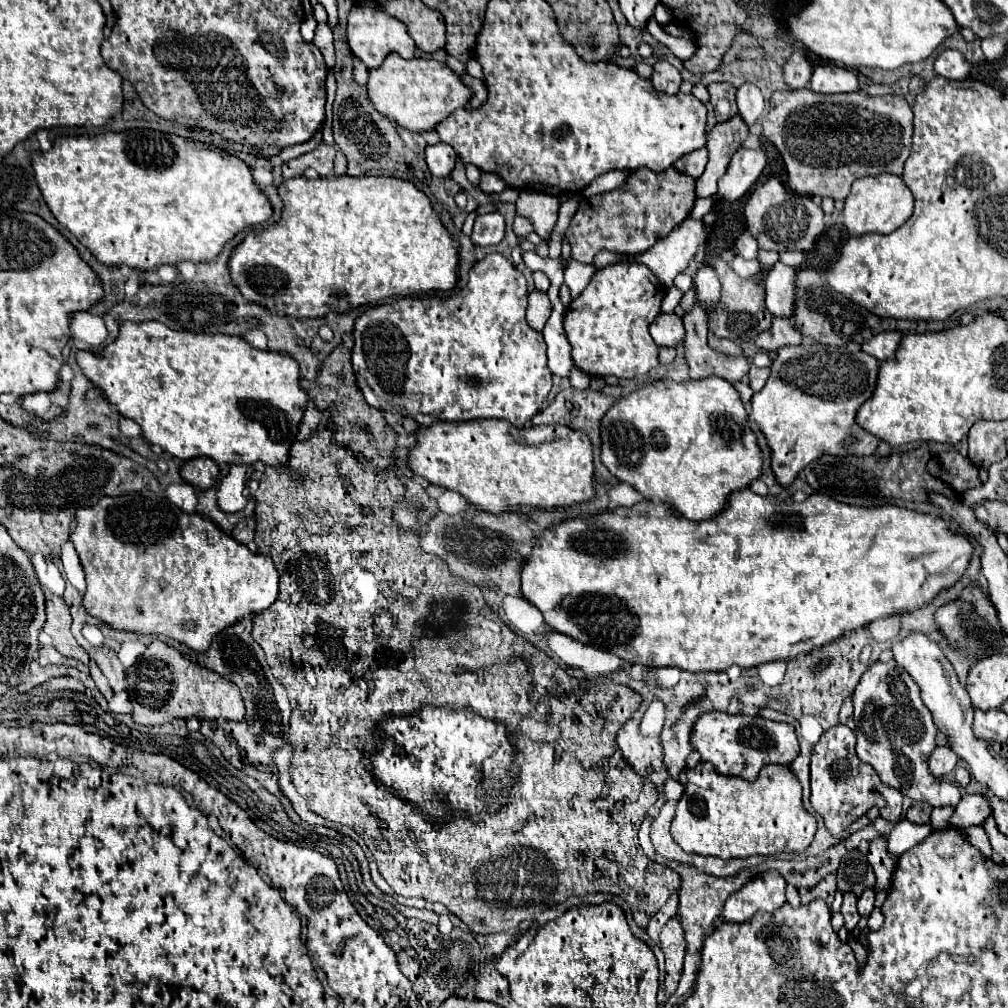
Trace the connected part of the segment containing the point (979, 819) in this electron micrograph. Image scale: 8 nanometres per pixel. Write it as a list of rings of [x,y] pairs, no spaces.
[[[987,793],[963,795],[961,803],[955,807],[951,825],[955,825],[957,829],[965,829],[971,825],[983,825],[989,815],[991,815],[991,809],[989,809]]]

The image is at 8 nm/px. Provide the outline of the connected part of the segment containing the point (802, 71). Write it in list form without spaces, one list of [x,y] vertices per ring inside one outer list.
[[[793,51],[793,55],[783,65],[785,83],[791,89],[803,89],[803,87],[807,87],[809,81],[811,81],[811,73],[813,73],[813,67],[807,61],[807,57],[805,57],[803,51]]]

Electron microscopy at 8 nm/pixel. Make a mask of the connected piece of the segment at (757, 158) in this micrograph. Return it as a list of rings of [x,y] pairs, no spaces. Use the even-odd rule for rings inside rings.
[[[737,149],[727,173],[719,179],[719,195],[727,201],[739,201],[765,169],[765,153],[755,149]]]

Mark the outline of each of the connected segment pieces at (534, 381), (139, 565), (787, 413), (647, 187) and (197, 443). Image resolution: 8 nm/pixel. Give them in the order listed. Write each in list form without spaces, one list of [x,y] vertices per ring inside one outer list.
[[[491,253],[475,263],[467,287],[453,295],[405,297],[369,307],[357,317],[353,327],[353,371],[367,403],[399,417],[411,417],[421,427],[429,427],[435,421],[471,421],[485,417],[505,419],[515,427],[525,427],[541,409],[551,389],[545,339],[525,319],[527,295],[523,273],[503,255]]]
[[[151,491],[127,499],[101,497],[93,507],[81,507],[71,541],[87,577],[83,605],[89,615],[113,629],[165,635],[195,651],[209,649],[211,637],[243,619],[245,613],[259,613],[273,605],[279,593],[279,573],[269,557],[251,553],[243,543],[217,529],[211,519],[203,519],[199,513],[187,515]]]
[[[815,343],[813,347],[805,347],[805,345],[781,347],[777,355],[779,357],[773,361],[773,369],[767,379],[767,385],[751,399],[753,409],[749,413],[749,419],[761,427],[773,451],[771,465],[777,475],[777,481],[781,485],[791,485],[797,473],[821,455],[861,455],[861,457],[873,455],[879,439],[867,433],[865,429],[861,429],[855,423],[855,417],[859,407],[875,391],[879,361],[861,349],[851,351],[849,347],[833,347],[833,345],[825,347],[819,343]]]
[[[669,167],[665,173],[653,173],[651,169],[635,169],[629,173],[623,187],[607,193],[587,197],[579,203],[579,209],[565,233],[573,259],[585,265],[593,263],[593,257],[601,249],[623,255],[639,255],[655,245],[661,237],[667,237],[683,219],[689,217],[695,205],[695,179]]]
[[[145,321],[145,323],[123,323],[119,329],[117,339],[107,345],[101,351],[79,351],[77,355],[77,363],[83,369],[83,373],[101,389],[101,393],[109,399],[109,403],[117,405],[119,413],[127,419],[133,419],[141,431],[143,437],[151,443],[151,445],[159,445],[165,453],[169,453],[171,457],[189,461],[195,457],[211,457],[215,463],[227,463],[227,465],[255,465],[255,463],[263,463],[263,465],[271,465],[271,467],[289,467],[289,449],[297,437],[297,429],[301,423],[301,417],[305,413],[305,405],[307,405],[307,393],[305,389],[301,389],[301,373],[299,373],[299,365],[293,357],[285,355],[285,353],[273,353],[273,351],[261,351],[251,347],[243,337],[233,337],[233,335],[209,335],[209,333],[189,333],[189,331],[171,331],[169,327],[165,327],[159,321]]]

